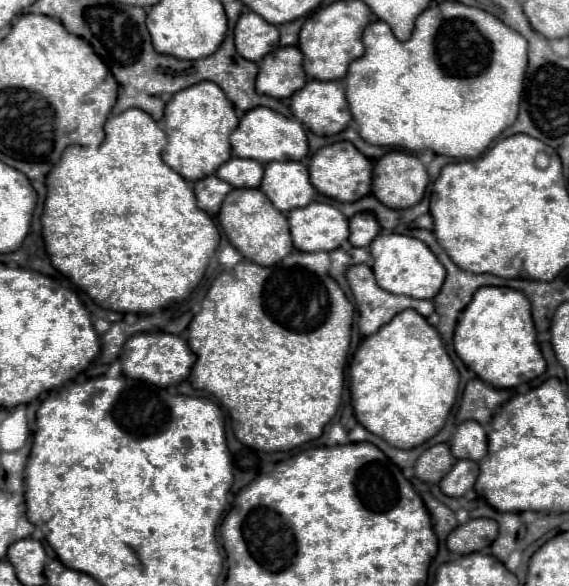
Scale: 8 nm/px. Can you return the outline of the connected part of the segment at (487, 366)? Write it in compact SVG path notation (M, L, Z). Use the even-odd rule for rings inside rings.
M479 288L459 316L453 342L457 356L465 366L493 388L517 388L547 370L547 362L537 346L531 304L523 292L513 288Z

